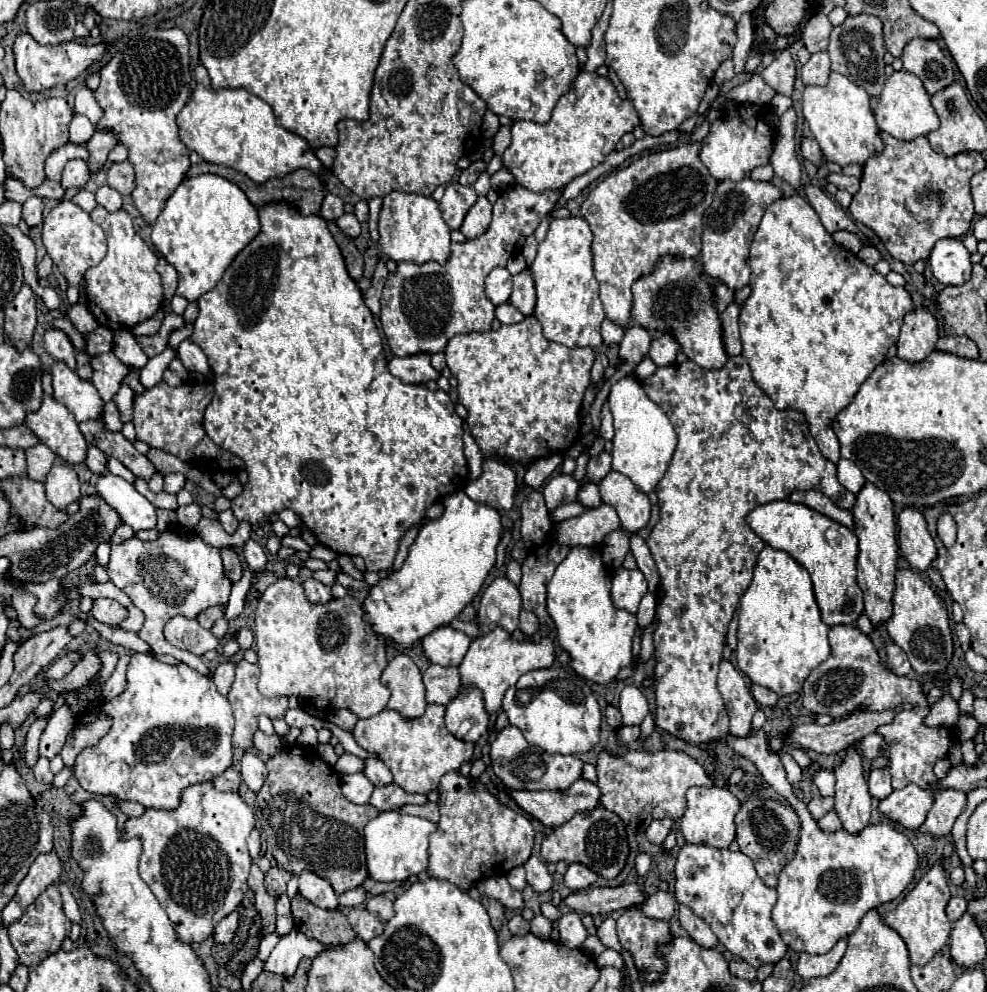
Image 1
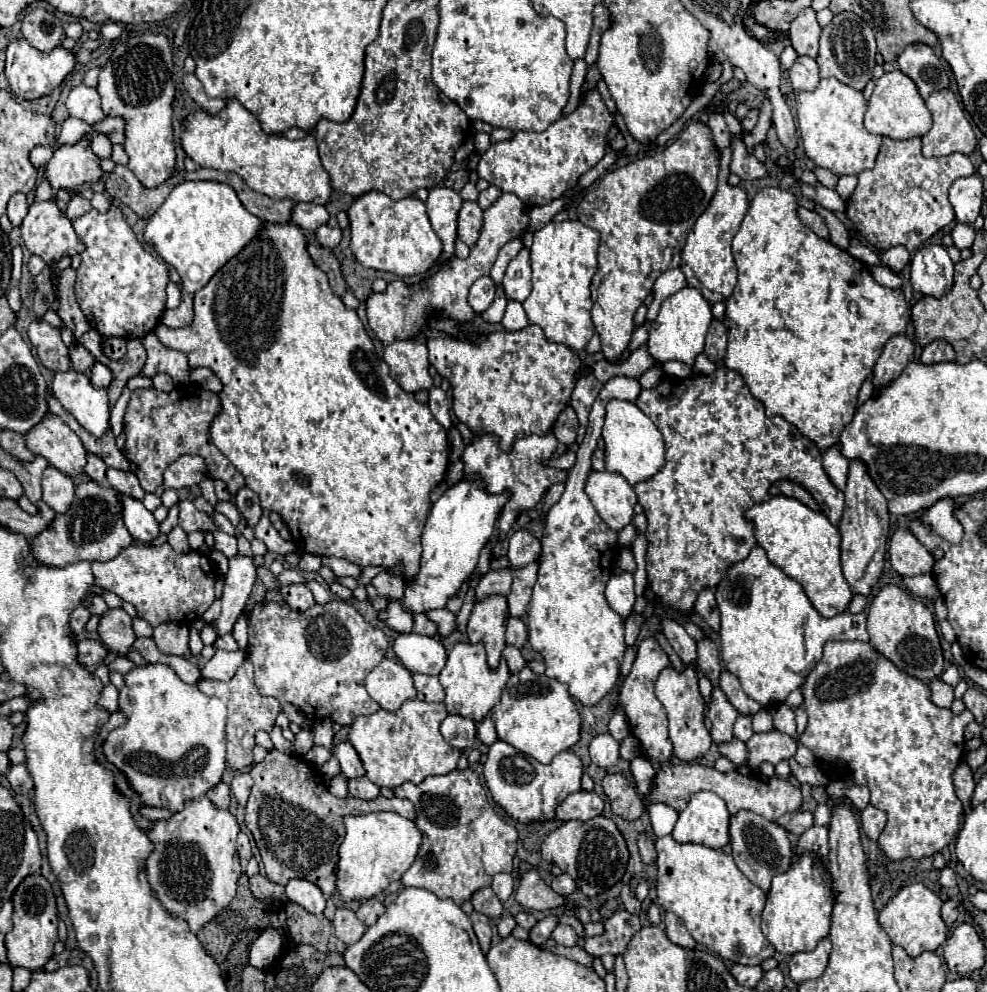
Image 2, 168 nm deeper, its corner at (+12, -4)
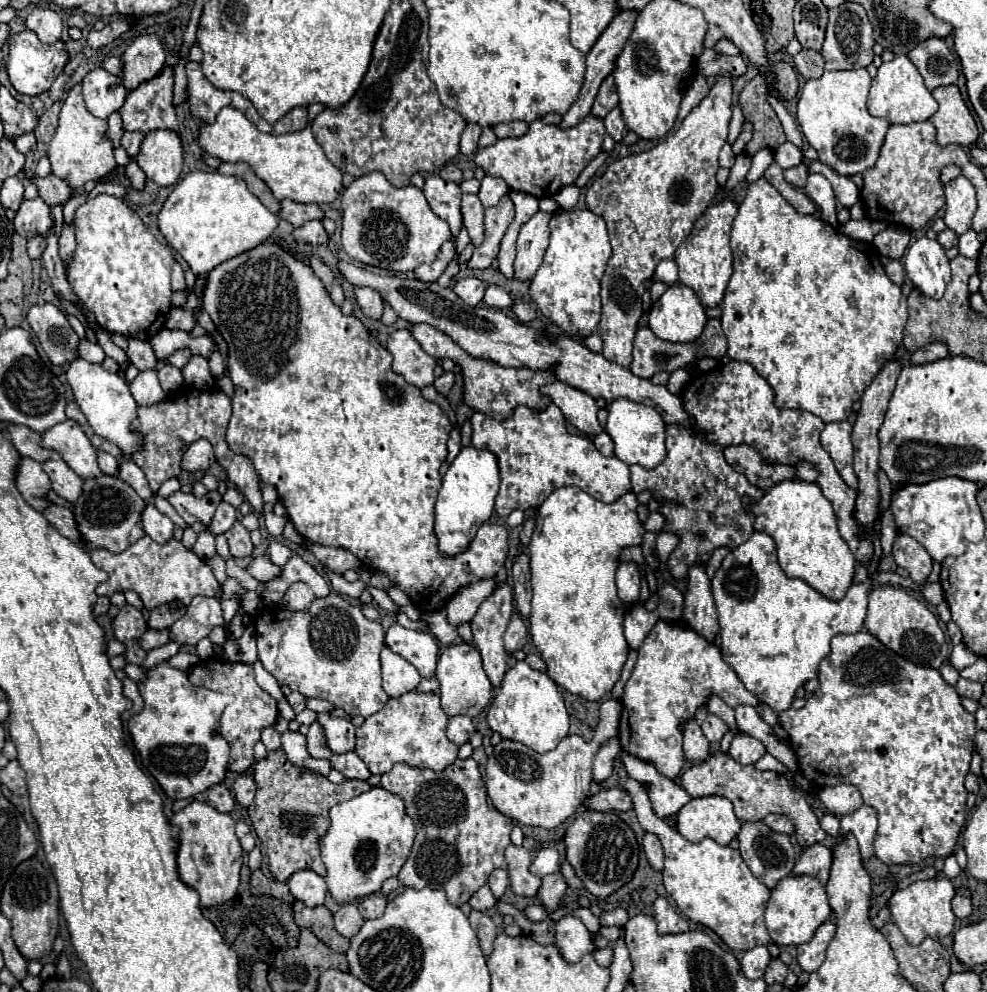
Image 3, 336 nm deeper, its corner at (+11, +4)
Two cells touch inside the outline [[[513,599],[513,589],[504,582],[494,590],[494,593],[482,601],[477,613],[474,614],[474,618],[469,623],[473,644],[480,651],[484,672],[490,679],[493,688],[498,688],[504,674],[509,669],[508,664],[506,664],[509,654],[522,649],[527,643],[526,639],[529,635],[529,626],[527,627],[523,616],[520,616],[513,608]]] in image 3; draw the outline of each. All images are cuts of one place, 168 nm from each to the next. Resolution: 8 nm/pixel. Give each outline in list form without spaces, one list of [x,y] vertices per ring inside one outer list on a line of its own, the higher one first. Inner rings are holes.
[[[504,582],[494,590],[494,593],[482,601],[477,613],[474,614],[474,618],[469,623],[473,635],[473,644],[480,651],[484,672],[490,679],[493,688],[498,688],[504,674],[509,669],[508,664],[506,664],[509,654],[504,647],[503,636],[508,624],[510,624],[513,612],[516,611],[512,605],[513,599],[513,589]]]
[[[517,611],[513,612],[510,624],[503,636],[503,643],[508,654],[522,649],[527,643],[529,635],[529,626],[524,622],[523,616],[520,616]]]

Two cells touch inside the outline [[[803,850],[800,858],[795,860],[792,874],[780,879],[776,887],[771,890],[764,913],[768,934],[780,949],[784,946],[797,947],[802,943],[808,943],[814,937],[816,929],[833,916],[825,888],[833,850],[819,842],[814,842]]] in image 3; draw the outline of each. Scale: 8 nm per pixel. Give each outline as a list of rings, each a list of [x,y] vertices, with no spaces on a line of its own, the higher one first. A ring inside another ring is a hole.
[[[814,842],[803,849],[800,858],[795,860],[793,875],[812,875],[812,877],[825,884],[829,878],[832,864],[833,850],[827,845]]]
[[[788,875],[780,879],[780,882],[770,892],[770,897],[766,905],[764,913],[764,920],[766,927],[768,928],[768,934],[772,941],[783,949],[784,946],[795,946],[802,945],[802,943],[808,943],[814,937],[814,932],[822,923],[832,919],[833,912],[828,903],[825,884],[821,881],[812,877],[812,875]]]

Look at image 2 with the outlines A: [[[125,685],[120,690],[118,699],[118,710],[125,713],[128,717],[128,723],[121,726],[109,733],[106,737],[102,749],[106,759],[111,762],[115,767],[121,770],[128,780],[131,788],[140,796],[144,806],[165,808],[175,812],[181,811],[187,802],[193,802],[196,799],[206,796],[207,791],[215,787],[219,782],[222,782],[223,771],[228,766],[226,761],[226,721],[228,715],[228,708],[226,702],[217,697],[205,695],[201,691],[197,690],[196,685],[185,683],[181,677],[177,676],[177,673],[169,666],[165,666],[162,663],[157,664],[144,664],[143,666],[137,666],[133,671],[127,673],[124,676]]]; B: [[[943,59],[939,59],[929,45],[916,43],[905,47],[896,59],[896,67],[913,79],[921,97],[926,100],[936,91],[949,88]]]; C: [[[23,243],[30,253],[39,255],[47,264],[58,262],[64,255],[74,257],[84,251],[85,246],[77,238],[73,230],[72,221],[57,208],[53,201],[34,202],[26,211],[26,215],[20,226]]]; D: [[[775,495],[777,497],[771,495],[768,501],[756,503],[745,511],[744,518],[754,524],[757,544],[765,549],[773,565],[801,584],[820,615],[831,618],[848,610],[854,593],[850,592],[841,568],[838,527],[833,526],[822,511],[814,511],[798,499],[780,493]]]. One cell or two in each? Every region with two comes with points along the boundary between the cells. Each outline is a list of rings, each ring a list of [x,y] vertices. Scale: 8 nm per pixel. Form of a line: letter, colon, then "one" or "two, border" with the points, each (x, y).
A: one
B: one
C: one
D: one

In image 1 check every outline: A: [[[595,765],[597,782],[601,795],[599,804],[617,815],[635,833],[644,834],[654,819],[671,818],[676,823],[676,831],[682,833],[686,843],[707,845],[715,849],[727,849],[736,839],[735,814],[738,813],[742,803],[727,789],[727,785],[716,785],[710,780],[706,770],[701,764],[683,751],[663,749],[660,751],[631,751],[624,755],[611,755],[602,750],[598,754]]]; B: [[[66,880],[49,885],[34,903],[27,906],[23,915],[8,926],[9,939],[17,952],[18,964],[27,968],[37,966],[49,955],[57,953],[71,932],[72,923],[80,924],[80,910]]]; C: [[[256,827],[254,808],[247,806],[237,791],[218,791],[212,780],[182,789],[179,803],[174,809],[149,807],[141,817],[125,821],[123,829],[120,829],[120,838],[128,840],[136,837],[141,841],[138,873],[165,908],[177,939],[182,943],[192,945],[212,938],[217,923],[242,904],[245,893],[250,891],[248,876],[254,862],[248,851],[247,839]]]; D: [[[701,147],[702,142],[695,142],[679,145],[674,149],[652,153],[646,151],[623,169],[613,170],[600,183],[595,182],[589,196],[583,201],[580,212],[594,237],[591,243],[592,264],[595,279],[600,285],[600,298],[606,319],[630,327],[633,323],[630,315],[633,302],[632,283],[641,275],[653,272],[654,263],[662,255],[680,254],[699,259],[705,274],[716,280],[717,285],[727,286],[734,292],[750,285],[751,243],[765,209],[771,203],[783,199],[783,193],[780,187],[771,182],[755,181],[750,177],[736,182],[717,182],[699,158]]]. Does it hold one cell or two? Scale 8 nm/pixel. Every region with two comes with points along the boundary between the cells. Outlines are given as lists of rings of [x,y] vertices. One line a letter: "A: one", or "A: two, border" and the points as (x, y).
A: two, border (713, 783), (708, 786), (694, 785), (685, 792), (685, 807), (676, 823)
B: two, border (57, 883), (56, 887), (60, 894), (62, 911), (72, 922)
C: one
D: two, border (718, 182), (714, 188), (712, 200), (702, 214), (699, 258)

